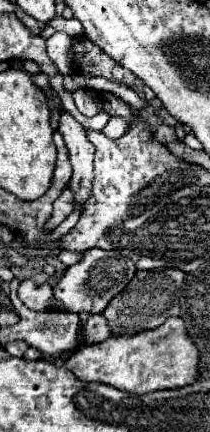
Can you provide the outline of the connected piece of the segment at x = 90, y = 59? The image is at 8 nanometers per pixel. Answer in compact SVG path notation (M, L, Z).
M74 36L70 46L70 60L74 64L74 74L78 72L84 78L102 76L116 84L124 84L128 88L136 88L136 76L122 70L122 66L114 64L110 56L106 56L94 42L86 36Z

